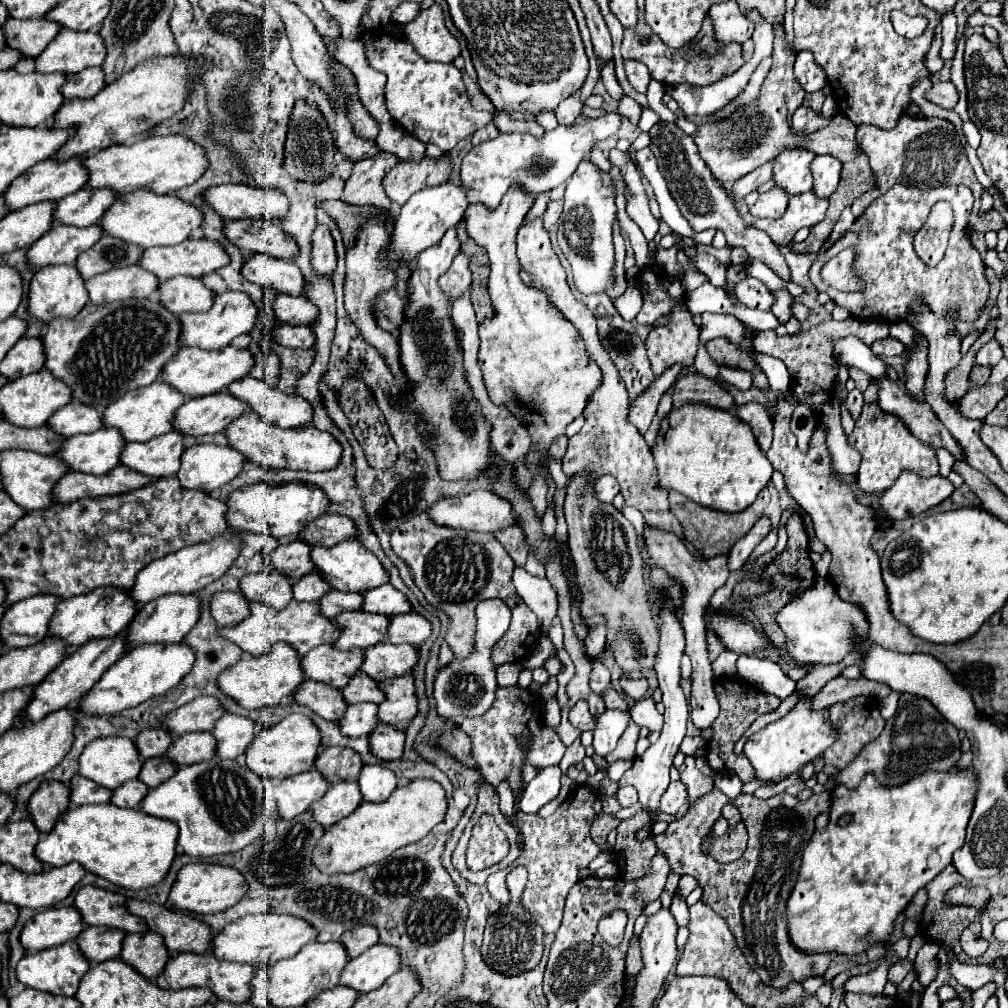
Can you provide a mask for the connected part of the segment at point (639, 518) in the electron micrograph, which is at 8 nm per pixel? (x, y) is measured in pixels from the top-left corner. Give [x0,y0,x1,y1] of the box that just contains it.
[621,506,645,549]

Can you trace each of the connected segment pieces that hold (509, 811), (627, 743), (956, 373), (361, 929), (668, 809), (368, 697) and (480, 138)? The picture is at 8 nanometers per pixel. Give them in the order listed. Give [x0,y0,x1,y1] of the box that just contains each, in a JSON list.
[[496,781,524,847],[606,721,640,763],[946,317,998,401],[340,925,378,959],[660,781,688,815],[342,671,384,705],[472,123,498,145]]

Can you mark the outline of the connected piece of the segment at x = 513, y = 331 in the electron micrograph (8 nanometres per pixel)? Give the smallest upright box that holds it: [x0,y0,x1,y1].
[464,187,600,517]

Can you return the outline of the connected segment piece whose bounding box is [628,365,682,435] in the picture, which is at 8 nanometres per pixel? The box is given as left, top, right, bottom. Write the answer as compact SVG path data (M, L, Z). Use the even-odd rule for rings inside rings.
M674 365L670 367L668 371L664 371L650 387L646 393L642 393L634 403L630 403L630 421L638 427L640 435L646 433L652 417L656 415L656 409L658 409L658 403L662 399L662 395L670 389L670 385L674 383L676 375L680 375L680 365Z

